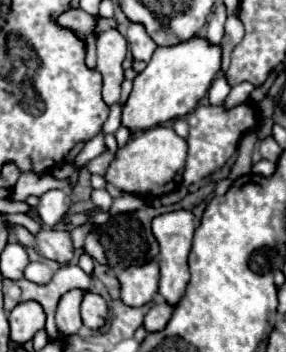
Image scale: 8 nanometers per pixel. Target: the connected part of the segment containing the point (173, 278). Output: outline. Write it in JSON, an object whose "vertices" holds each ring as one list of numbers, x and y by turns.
{"vertices":[[173,211,173,213,165,213,153,219,153,235,161,247,159,253,159,267,161,267,161,281,159,281,159,295,171,305,175,307,183,293,185,287,189,283,189,269,187,269,187,255,191,251,191,239,195,233,195,217,191,211]]}

